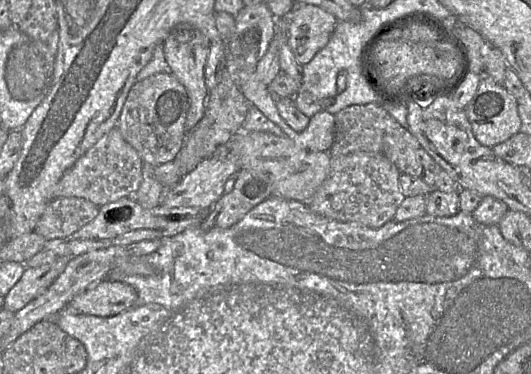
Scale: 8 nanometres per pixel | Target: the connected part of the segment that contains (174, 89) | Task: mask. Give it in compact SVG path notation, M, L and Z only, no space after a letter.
M171 71L136 79L123 105L117 126L143 163L159 166L173 161L184 145L189 97Z

